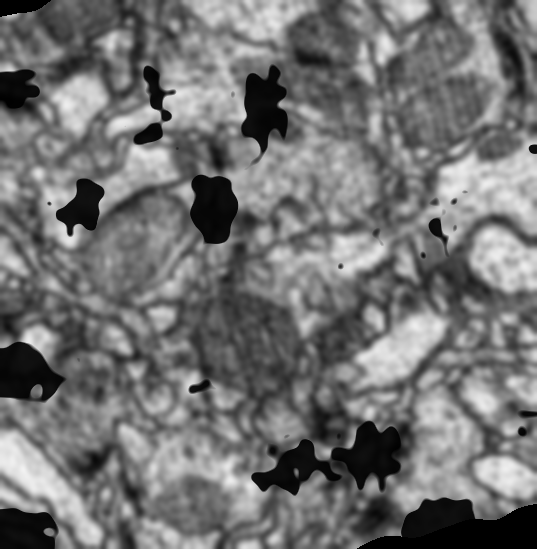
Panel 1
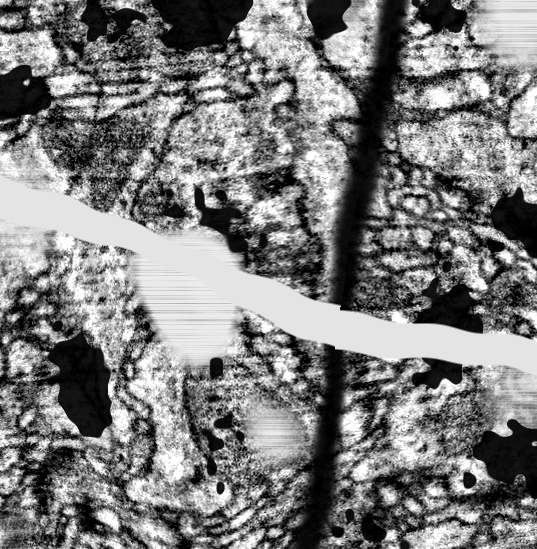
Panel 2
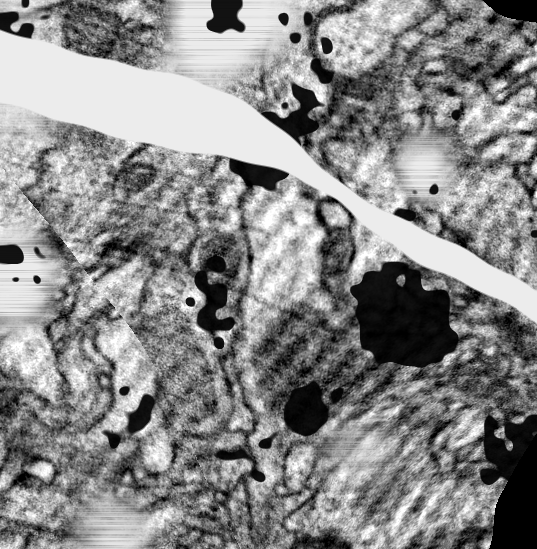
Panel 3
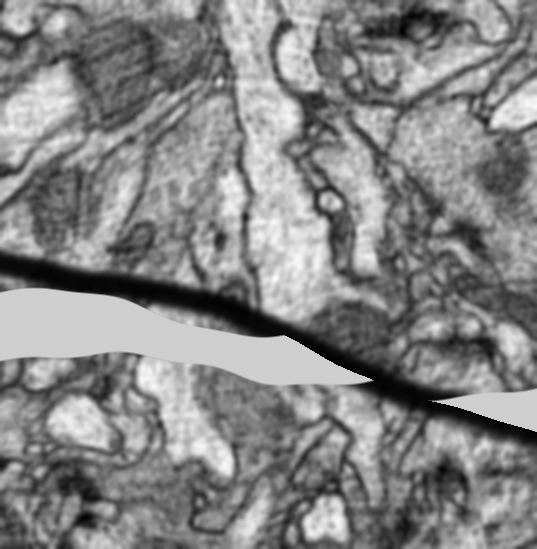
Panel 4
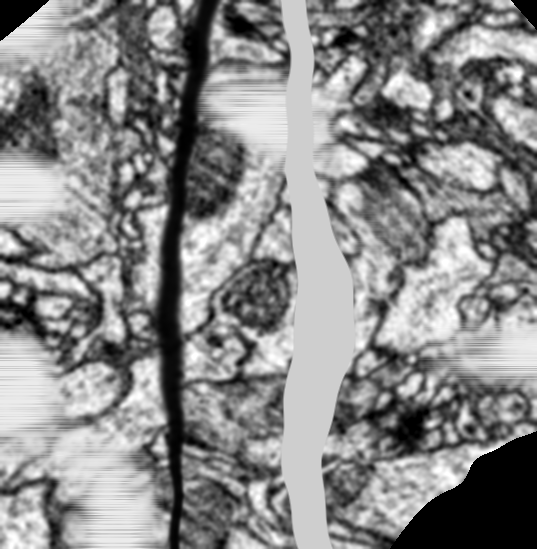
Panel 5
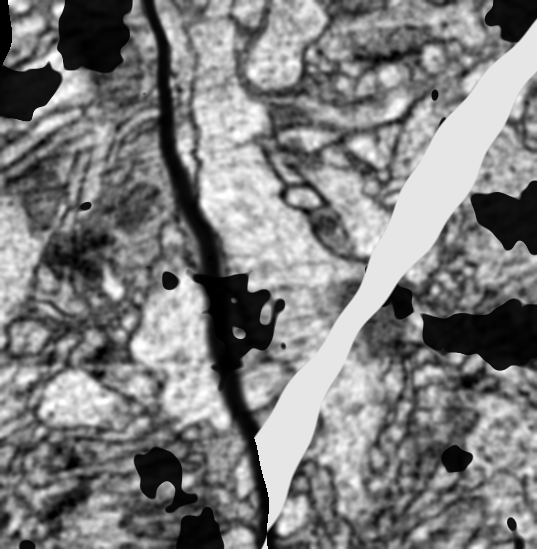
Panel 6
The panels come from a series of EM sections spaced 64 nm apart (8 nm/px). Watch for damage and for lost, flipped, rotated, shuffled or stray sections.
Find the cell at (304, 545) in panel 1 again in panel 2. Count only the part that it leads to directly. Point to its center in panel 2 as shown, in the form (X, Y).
(531, 273)

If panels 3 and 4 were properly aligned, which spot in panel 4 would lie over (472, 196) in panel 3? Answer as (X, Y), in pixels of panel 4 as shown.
(429, 141)

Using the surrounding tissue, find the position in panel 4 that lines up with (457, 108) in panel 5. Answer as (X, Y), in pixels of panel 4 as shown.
(285, 548)

